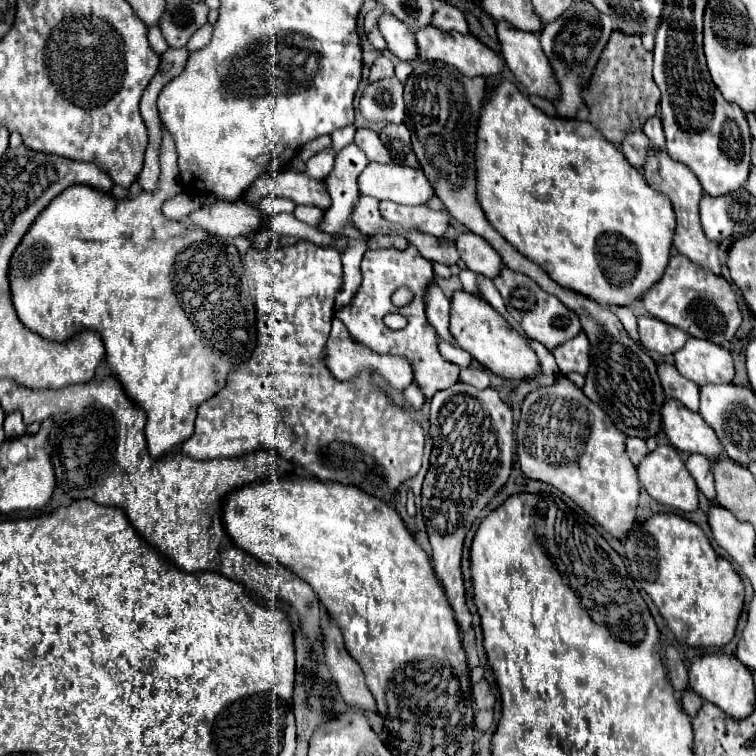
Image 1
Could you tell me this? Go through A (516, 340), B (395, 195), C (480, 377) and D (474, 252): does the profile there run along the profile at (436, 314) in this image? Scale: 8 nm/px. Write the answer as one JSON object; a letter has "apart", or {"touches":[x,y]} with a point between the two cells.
{"A":{"touches":[449,324]},"B":"apart","C":"apart","D":"apart"}

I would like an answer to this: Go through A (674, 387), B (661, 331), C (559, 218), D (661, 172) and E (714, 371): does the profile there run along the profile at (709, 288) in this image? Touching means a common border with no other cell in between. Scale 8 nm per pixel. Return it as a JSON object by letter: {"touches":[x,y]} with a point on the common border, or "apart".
{"A":"apart","B":{"touches":[668,323]},"C":{"touches":[659,279]},"D":{"touches":[696,263]},"E":{"touches":[708,341]}}

